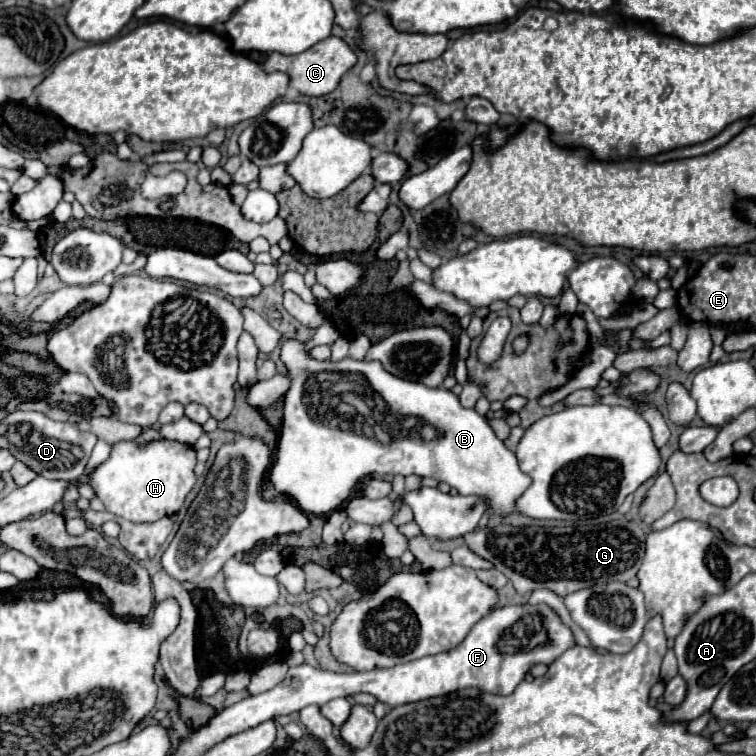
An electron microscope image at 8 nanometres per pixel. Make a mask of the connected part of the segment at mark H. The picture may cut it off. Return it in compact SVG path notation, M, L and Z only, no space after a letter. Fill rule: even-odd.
M163 438L147 444L115 442L111 444L109 458L89 474L89 486L107 512L135 524L155 522L181 510L187 494L197 482L193 472L195 464L195 450L189 444Z

